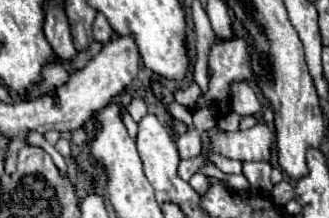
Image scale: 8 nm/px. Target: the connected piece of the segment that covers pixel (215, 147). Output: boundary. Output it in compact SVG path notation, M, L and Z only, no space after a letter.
M255 124L249 130L209 134L209 144L203 150L215 152L233 160L269 160L273 148L273 132L265 124Z

